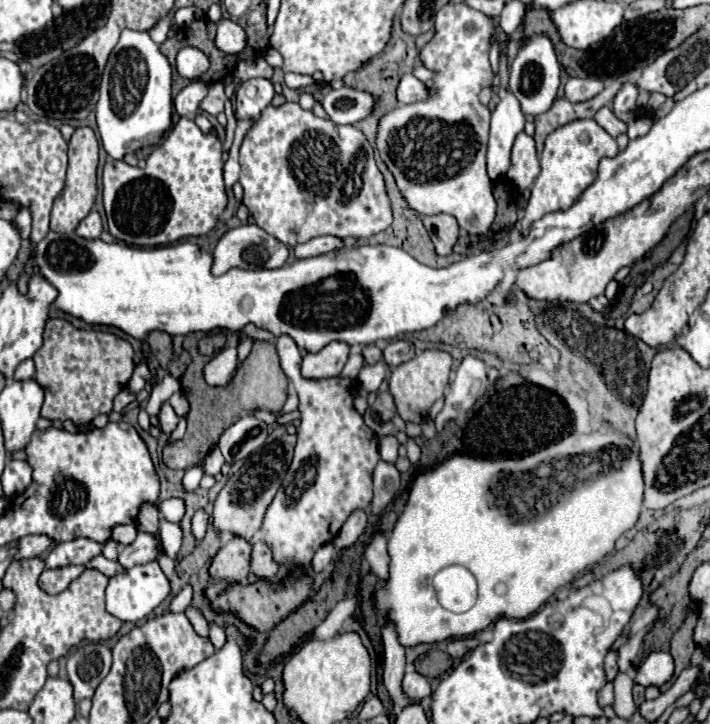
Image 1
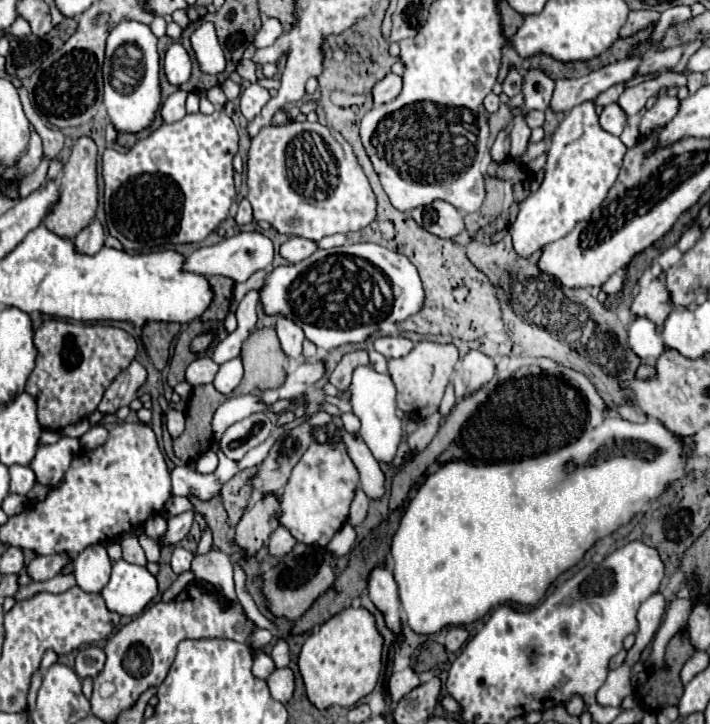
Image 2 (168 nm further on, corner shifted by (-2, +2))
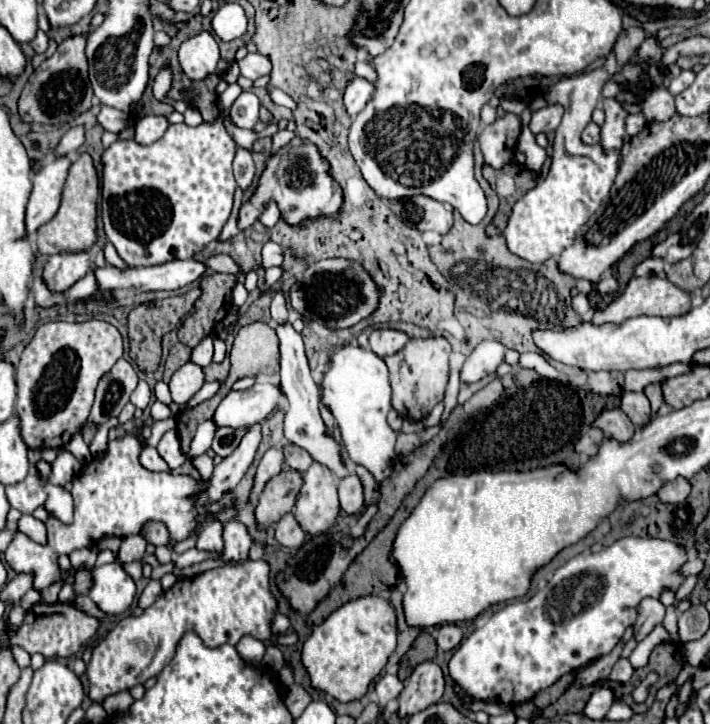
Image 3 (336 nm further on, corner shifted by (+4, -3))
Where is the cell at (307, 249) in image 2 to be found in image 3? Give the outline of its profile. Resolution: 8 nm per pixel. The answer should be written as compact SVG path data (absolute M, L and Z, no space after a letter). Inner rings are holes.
M266 242L262 248L262 264L264 268L282 264L282 248L276 242Z

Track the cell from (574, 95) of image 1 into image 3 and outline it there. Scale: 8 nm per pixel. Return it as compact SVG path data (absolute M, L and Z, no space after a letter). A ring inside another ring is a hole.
M550 104L546 108L540 108L538 112L532 114L532 120L530 120L530 130L532 134L546 134L546 132L552 132L560 126L560 118L564 114L564 108L560 104Z

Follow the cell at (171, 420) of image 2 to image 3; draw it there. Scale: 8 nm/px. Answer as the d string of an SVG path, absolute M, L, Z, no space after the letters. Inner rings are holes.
M168 430L164 436L162 436L162 440L160 440L160 444L156 446L156 450L158 450L158 454L164 458L164 462L170 466L170 470L176 470L178 466L182 466L184 464L184 454L180 452L180 440L178 440L178 434L176 434L176 430Z

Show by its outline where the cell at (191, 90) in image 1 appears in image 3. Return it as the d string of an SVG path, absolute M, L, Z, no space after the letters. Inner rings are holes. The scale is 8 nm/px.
M144 116L136 122L134 140L138 144L152 144L168 130L168 120L164 116Z

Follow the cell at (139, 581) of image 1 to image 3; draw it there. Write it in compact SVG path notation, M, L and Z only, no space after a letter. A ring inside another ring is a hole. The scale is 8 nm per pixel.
M118 562L94 568L92 578L94 582L88 596L98 604L100 610L104 610L106 614L122 614L130 608L136 586Z

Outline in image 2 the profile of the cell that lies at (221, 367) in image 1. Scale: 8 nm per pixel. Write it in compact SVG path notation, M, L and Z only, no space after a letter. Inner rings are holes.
M202 355L186 369L186 381L190 385L206 385L214 381L216 373L218 373L218 365L208 355Z

